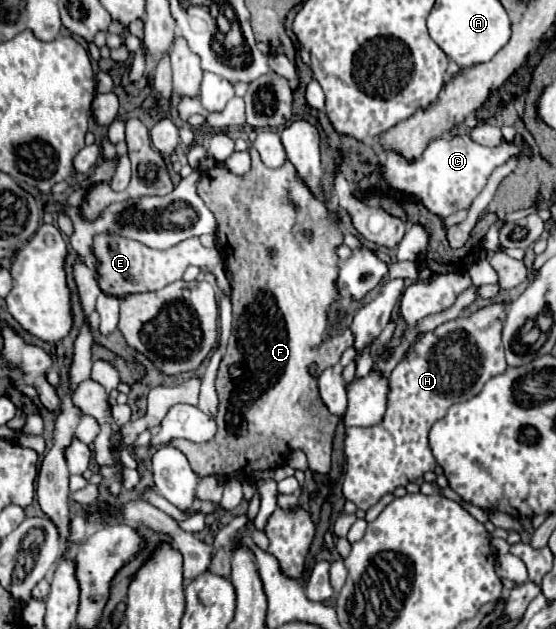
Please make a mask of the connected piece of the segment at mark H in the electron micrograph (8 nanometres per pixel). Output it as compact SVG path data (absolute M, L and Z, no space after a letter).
M494 302L468 316L458 316L456 320L450 320L418 338L418 342L406 352L404 360L400 360L400 364L390 374L388 410L384 414L384 420L372 428L346 428L346 438L344 438L346 470L342 476L342 494L346 500L352 500L360 510L368 510L384 494L394 492L394 488L406 486L408 482L414 482L422 478L426 472L432 472L436 468L436 460L428 444L428 432L432 424L444 418L450 406L468 402L470 398L478 396L482 386L490 378L504 374L508 368L504 360L504 346L500 340L504 318L506 318L504 302Z

